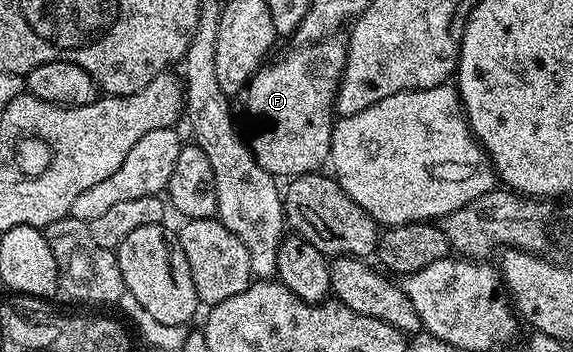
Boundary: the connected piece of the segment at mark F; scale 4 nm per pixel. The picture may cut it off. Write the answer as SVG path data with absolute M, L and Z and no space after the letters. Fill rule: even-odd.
M332 36L319 42L296 45L296 50L289 51L284 58L279 58L276 62L271 60L260 66L245 87L241 101L251 152L255 155L257 164L261 164L261 168L280 179L290 180L300 174L316 173L322 167L319 165L322 162L324 165L330 159L333 125L331 114L333 115L335 110L335 93L339 90L339 82L343 78L347 63L347 42L341 39L342 37Z

